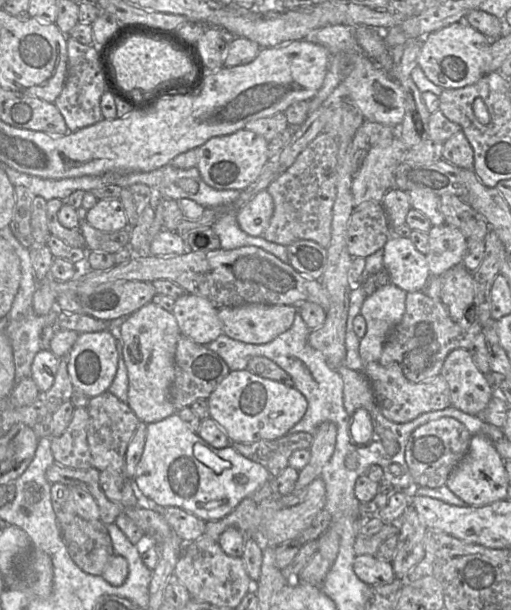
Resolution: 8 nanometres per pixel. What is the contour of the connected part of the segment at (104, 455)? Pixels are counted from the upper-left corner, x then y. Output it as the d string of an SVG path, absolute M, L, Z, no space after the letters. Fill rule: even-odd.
M108 391L90 398L85 409L89 414L86 436L92 466L99 471L109 470L117 472L132 483L131 478L124 474L125 454L128 444L140 423L139 419L126 403L118 400Z

